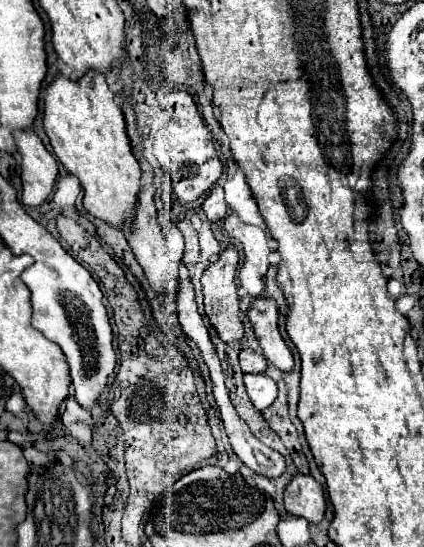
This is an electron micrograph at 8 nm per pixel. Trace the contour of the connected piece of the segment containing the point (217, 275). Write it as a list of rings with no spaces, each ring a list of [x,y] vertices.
[[[230,245],[220,253],[218,261],[214,261],[206,267],[206,271],[202,275],[204,311],[224,343],[240,341],[244,335],[244,323],[240,319],[240,297],[238,297],[238,287],[236,287],[236,269],[238,269],[238,251]]]

